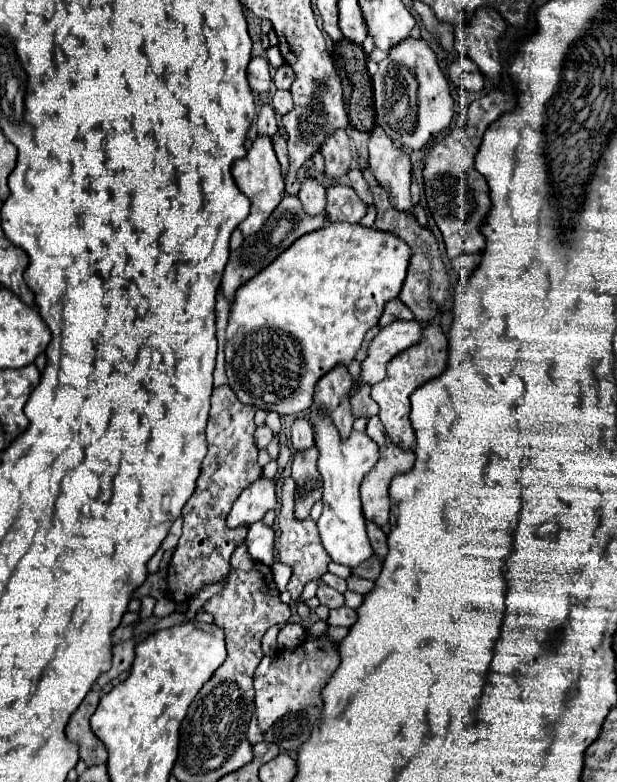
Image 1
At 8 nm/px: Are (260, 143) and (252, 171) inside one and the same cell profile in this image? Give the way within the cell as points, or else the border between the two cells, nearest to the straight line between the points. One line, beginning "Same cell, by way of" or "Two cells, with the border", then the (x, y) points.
Same cell, by way of (256, 157)

